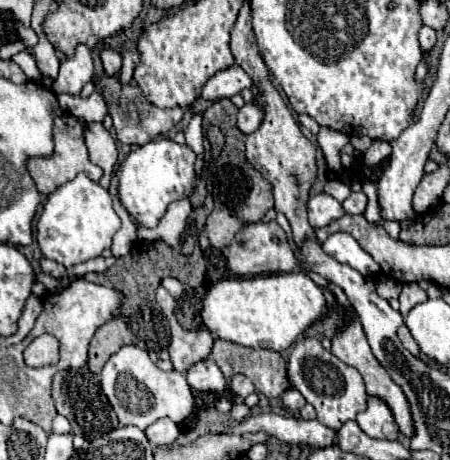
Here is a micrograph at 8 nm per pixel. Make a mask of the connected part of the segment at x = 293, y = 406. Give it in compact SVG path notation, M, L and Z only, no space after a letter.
M288 388L288 390L284 392L284 396L282 396L282 404L284 404L288 410L300 410L300 408L306 404L306 400L304 400L304 396L302 396L298 390Z

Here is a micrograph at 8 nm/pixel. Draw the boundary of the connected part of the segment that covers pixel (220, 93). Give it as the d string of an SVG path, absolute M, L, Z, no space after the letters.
M234 64L226 70L220 70L218 74L214 74L202 88L200 96L206 100L230 98L230 96L238 94L242 88L250 88L250 86L252 86L252 78L240 66Z

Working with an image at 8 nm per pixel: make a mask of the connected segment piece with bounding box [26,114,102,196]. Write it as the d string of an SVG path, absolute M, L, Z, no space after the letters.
M62 114L54 120L54 152L50 156L28 158L26 168L32 176L32 180L36 182L38 192L44 194L44 196L52 194L58 186L70 182L80 172L84 172L94 182L98 182L100 176L102 176L102 170L88 160L88 150L86 150L86 144L84 144L84 124L72 114Z

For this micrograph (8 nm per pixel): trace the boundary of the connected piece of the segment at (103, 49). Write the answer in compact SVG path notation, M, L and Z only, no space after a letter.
M108 44L100 46L100 58L102 58L102 66L108 74L120 72L120 54L114 48L110 48Z

